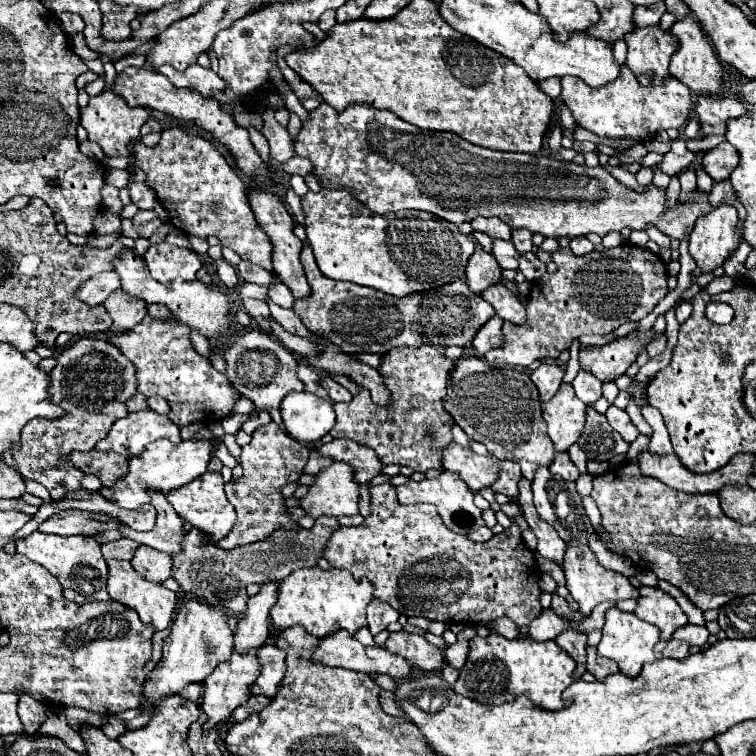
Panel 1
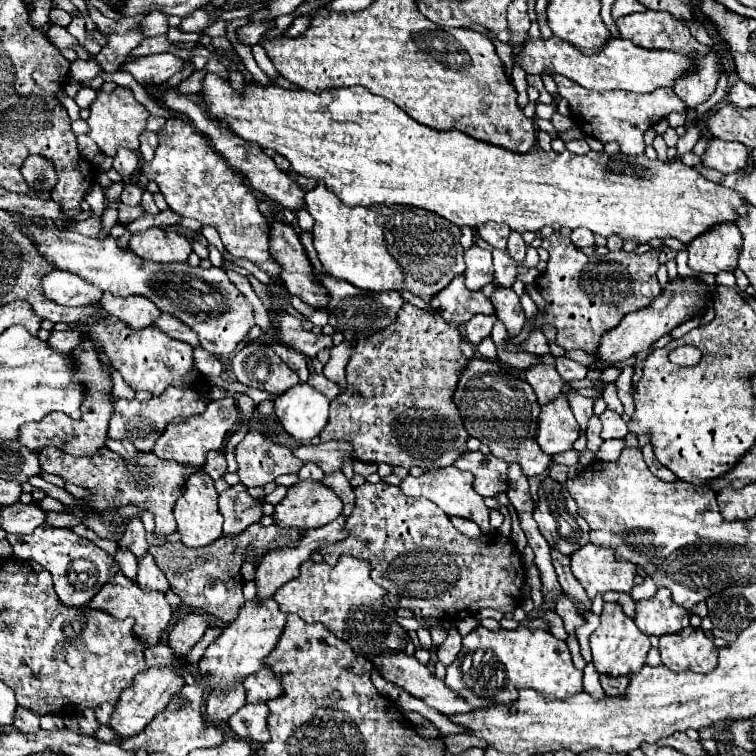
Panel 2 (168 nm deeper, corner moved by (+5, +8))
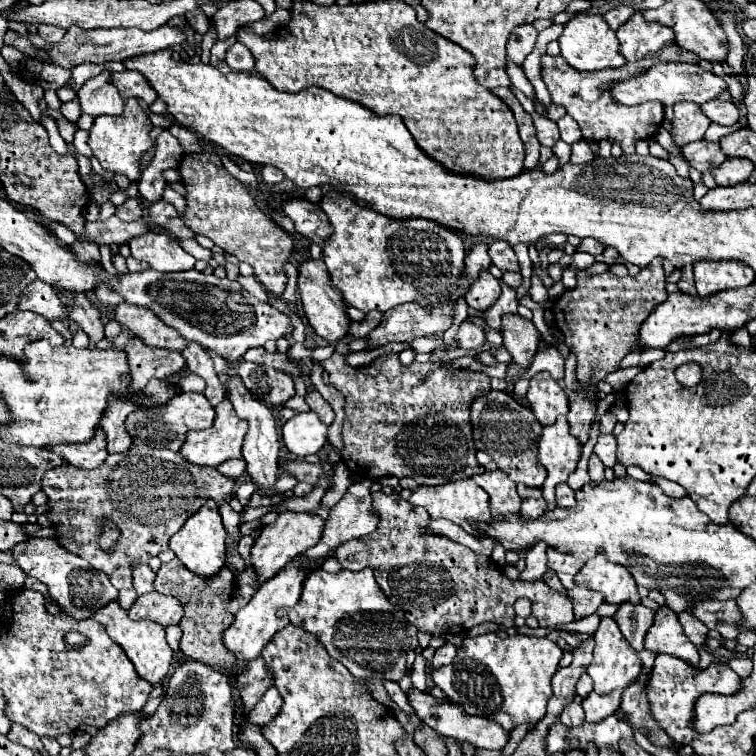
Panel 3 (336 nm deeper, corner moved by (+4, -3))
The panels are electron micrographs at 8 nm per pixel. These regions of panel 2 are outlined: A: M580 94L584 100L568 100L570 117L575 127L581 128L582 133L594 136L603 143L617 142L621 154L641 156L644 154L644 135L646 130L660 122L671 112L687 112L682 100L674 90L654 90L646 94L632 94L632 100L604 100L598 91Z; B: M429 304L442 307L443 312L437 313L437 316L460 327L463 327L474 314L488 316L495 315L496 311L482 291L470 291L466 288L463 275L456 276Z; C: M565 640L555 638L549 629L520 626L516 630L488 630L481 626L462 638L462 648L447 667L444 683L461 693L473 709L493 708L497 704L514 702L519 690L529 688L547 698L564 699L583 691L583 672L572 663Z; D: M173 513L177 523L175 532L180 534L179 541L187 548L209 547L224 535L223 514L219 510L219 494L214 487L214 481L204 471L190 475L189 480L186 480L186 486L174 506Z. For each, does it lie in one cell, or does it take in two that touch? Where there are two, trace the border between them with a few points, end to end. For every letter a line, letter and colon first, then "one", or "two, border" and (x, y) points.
A: one
B: one
C: one
D: one

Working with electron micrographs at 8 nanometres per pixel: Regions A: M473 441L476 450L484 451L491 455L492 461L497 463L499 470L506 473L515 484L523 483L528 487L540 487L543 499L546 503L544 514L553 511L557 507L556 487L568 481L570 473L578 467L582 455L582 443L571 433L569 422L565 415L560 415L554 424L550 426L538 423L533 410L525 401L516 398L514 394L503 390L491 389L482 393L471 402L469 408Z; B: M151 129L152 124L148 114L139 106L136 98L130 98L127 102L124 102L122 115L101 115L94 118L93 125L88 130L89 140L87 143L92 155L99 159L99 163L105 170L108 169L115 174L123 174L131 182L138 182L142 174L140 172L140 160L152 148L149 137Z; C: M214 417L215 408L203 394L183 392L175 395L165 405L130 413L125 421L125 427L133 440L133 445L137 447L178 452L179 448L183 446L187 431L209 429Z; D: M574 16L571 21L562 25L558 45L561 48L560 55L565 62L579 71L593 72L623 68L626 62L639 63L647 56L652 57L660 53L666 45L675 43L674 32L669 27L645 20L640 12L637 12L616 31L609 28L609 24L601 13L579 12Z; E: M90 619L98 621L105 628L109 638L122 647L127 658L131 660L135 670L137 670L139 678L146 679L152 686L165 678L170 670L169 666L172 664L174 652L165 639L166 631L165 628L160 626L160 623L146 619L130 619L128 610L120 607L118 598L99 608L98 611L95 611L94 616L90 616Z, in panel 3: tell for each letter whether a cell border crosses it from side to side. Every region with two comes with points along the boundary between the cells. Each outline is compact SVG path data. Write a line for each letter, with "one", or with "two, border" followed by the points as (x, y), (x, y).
A: two, border (543, 425), (536, 452), (538, 463), (545, 471), (545, 477), (540, 488)
B: one
C: one
D: two, border (616, 31), (615, 35), (619, 49), (626, 61)
E: one

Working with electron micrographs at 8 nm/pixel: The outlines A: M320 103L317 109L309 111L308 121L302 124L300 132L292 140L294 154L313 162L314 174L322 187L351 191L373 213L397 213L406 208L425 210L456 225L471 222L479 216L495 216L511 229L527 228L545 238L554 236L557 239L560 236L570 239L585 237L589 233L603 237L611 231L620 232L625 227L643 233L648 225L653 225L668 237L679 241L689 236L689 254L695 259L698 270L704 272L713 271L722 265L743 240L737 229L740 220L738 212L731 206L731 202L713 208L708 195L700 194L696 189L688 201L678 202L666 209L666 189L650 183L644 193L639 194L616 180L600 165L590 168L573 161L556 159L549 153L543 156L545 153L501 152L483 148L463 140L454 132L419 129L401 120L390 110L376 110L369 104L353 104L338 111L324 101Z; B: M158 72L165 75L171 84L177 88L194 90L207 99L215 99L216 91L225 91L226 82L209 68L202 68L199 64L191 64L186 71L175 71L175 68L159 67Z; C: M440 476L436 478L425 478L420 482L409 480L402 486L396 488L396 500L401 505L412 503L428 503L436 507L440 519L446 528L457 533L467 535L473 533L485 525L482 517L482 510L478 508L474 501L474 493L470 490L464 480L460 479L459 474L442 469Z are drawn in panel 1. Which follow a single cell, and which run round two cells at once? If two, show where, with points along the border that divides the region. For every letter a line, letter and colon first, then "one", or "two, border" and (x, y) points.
A: two, border (714, 209), (703, 213), (694, 222), (689, 235)
B: one
C: one

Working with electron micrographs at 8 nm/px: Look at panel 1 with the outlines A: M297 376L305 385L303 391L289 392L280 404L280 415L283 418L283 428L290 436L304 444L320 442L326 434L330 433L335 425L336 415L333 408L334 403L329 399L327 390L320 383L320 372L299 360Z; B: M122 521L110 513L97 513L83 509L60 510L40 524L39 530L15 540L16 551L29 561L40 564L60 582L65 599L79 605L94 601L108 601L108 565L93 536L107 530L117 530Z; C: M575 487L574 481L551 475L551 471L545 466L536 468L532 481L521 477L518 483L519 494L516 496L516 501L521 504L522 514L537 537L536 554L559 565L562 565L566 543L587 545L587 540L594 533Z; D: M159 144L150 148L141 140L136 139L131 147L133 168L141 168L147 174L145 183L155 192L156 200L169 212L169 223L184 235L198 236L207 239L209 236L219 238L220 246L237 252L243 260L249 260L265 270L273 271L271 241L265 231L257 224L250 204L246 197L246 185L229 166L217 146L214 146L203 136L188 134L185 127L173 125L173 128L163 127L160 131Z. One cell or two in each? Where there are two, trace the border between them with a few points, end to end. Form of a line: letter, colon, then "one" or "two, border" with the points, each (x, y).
A: two, border (303, 389), (317, 395), (331, 402)
B: two, border (39, 530), (64, 536), (79, 534), (92, 537)
C: two, border (532, 481), (531, 491), (535, 510), (565, 543)
D: one

